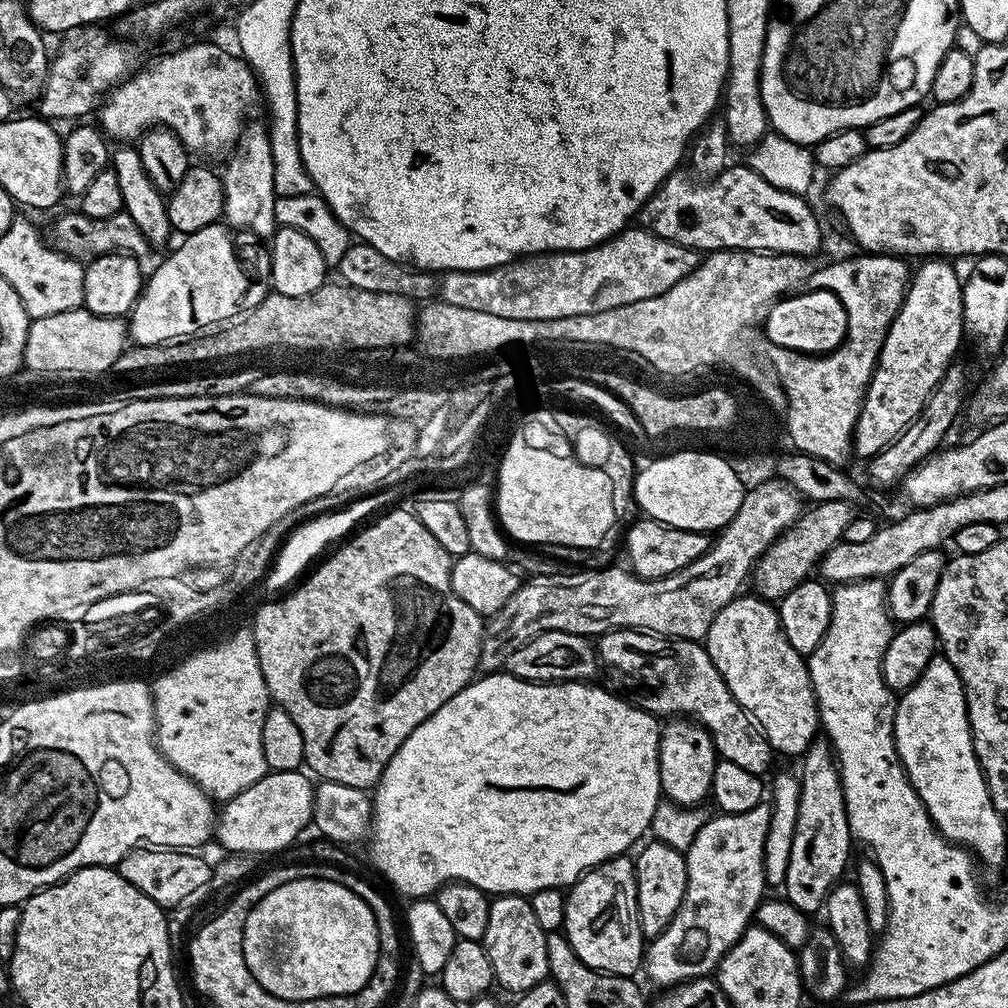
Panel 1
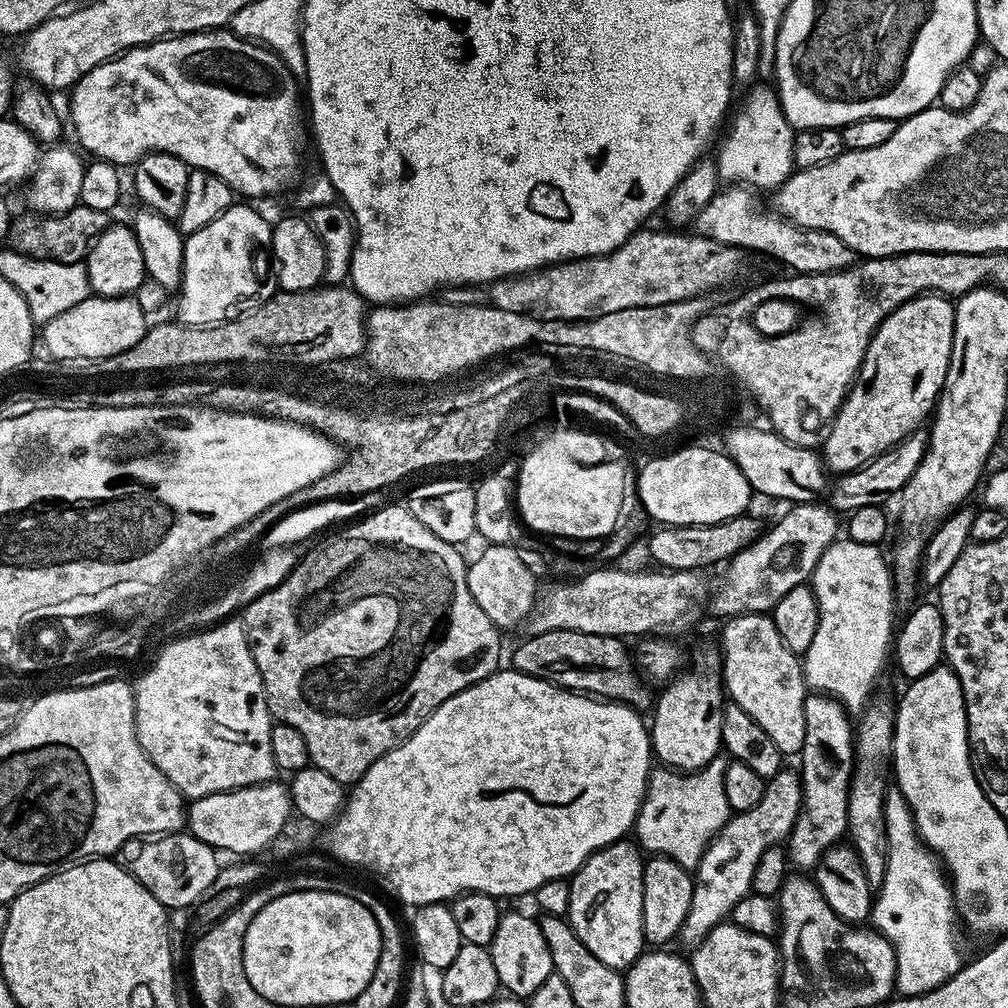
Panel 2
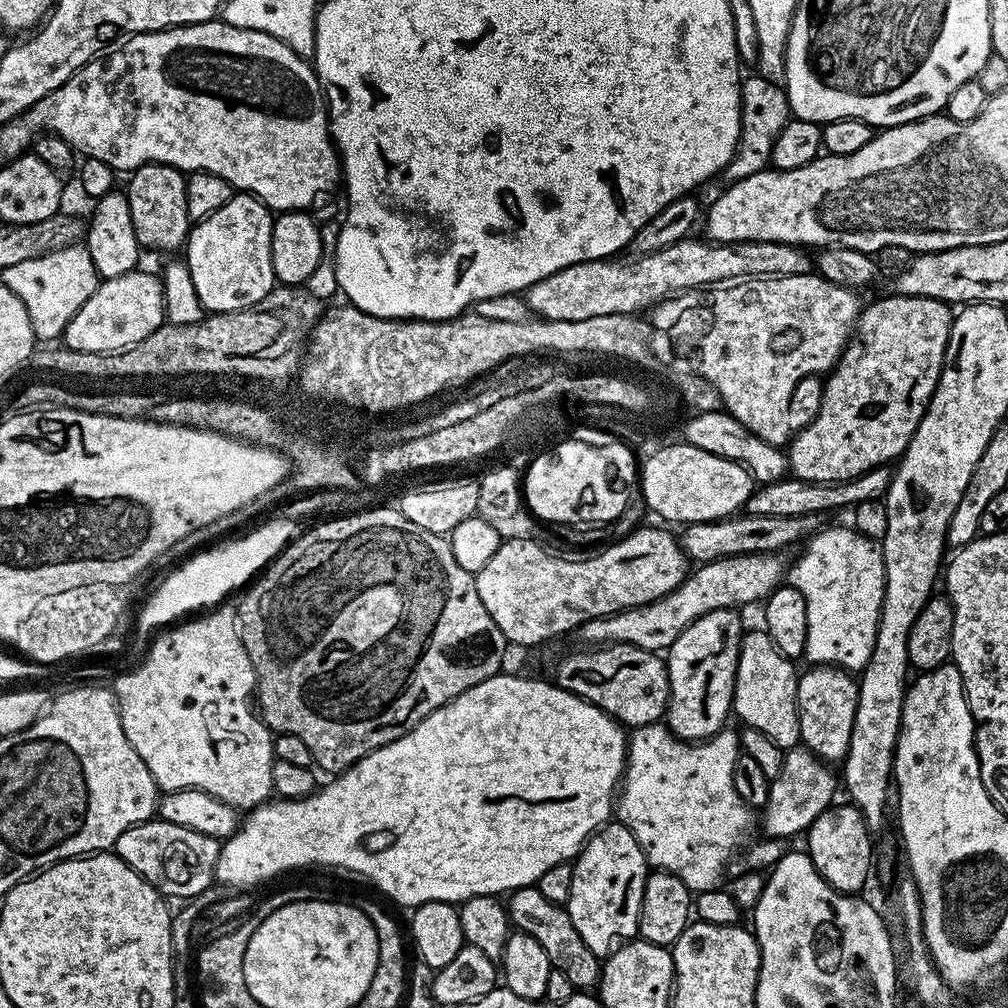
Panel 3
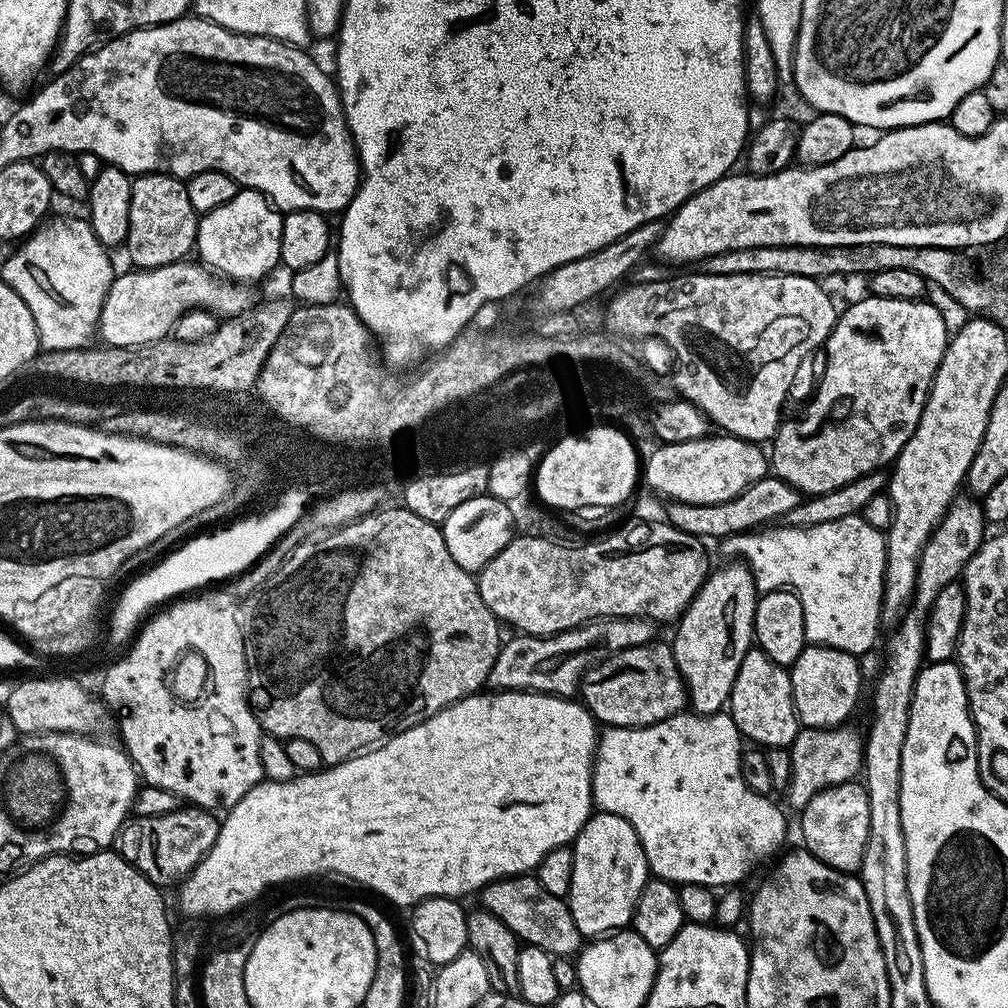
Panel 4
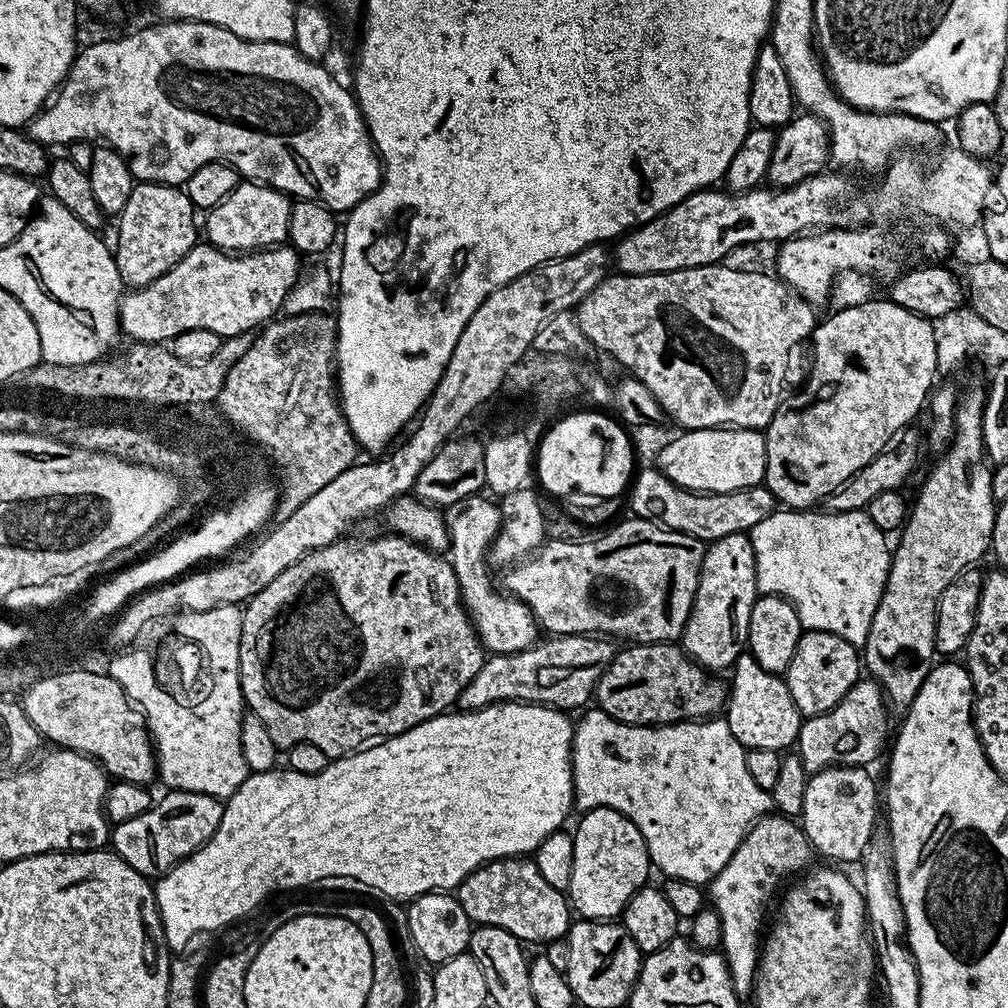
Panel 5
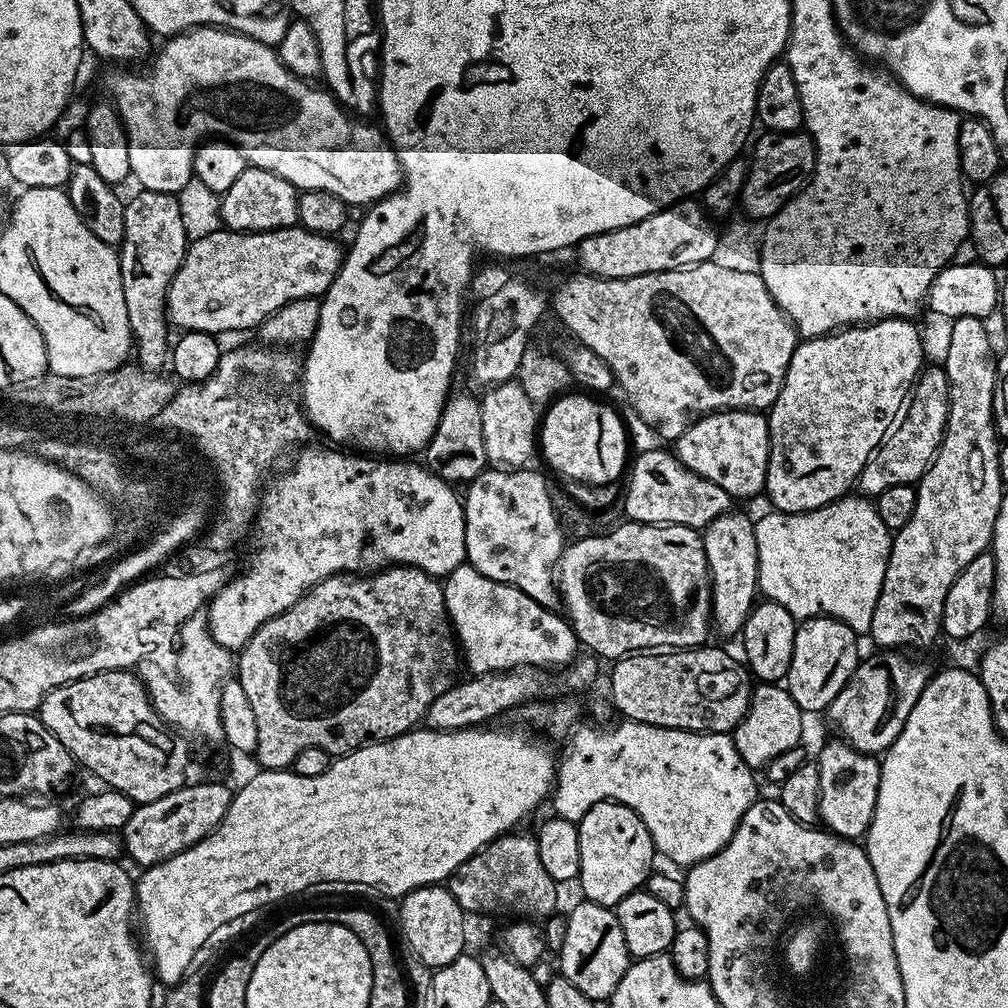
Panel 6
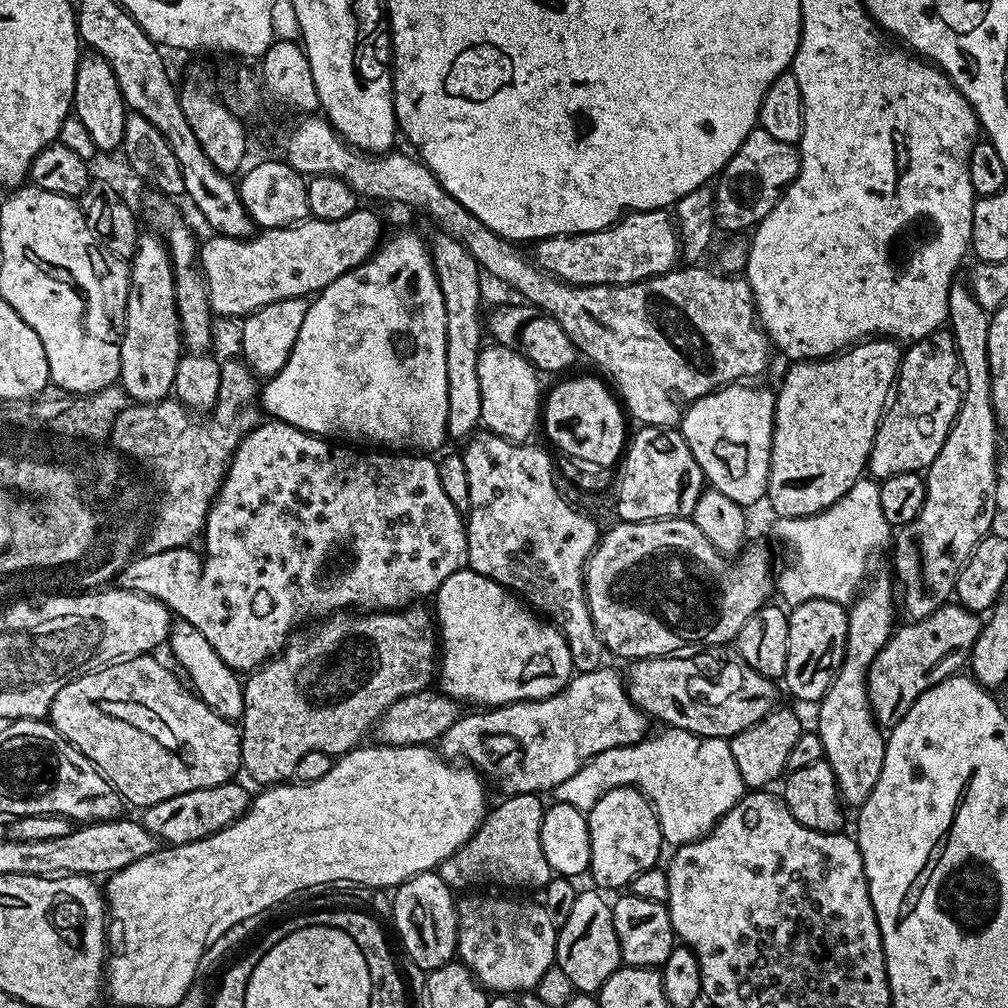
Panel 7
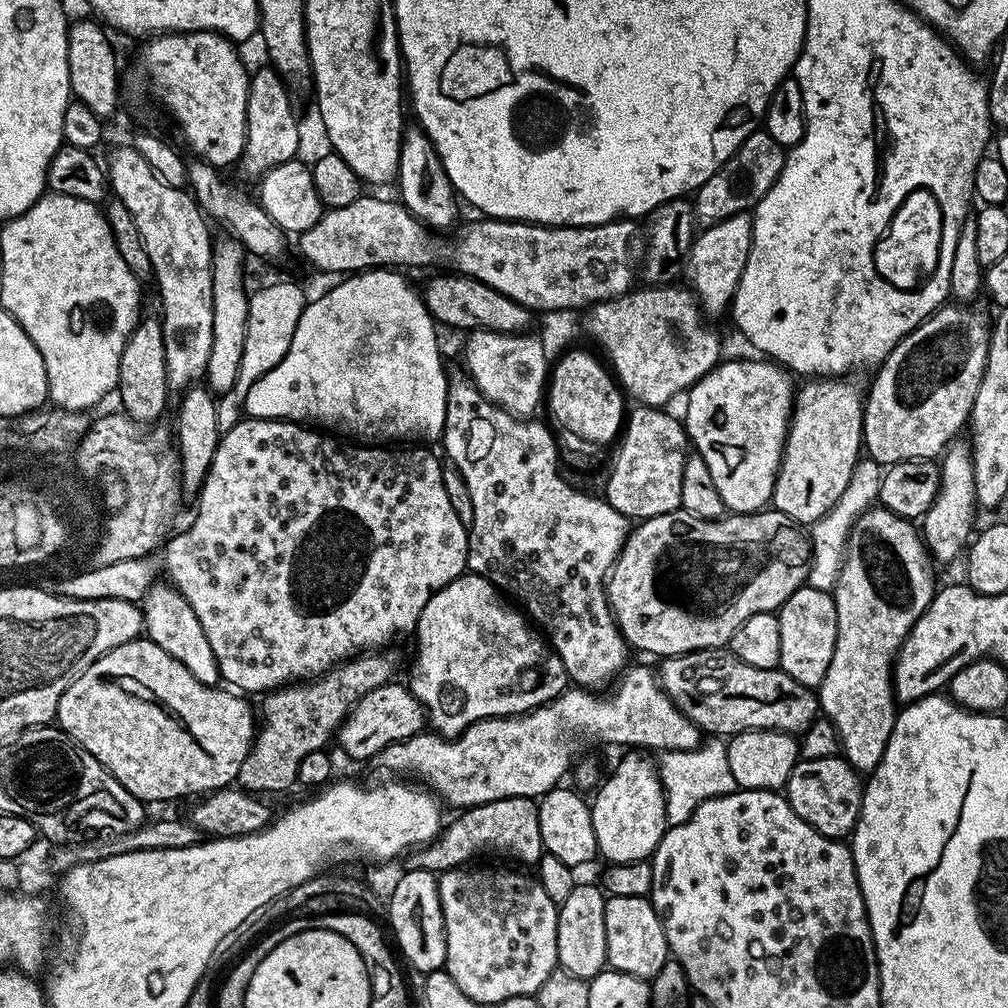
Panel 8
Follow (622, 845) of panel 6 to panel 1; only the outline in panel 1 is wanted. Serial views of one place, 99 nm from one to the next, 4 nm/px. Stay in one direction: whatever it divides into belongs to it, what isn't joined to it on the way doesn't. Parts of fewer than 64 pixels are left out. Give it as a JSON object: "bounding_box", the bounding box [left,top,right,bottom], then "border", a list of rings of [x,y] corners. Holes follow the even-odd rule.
{"bounding_box":[563,855,646,977],"border":[[[631,855],[615,856],[585,872],[566,892],[563,935],[586,966],[612,976],[635,977],[646,956],[636,897],[636,865]]]}

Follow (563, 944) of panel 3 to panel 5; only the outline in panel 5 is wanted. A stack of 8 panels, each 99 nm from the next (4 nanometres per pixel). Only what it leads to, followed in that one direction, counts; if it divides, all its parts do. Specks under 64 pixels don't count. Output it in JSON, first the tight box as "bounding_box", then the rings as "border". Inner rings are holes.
{"bounding_box":[454,856,574,946],"border":[[[507,856],[492,860],[468,875],[454,895],[473,925],[502,926],[502,930],[510,930],[514,938],[529,945],[546,946],[551,940],[565,939],[574,923],[567,895],[538,874],[538,866],[532,858]]]}

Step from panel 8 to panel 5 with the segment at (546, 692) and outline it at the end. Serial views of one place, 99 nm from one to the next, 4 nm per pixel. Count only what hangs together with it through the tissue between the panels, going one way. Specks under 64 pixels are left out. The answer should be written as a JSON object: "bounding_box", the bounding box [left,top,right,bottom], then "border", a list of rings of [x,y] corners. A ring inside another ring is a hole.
{"bounding_box":[444,496,540,655],"border":[[[467,496],[447,505],[444,513],[449,539],[448,558],[458,578],[461,600],[481,644],[493,655],[521,652],[537,643],[540,627],[525,603],[498,588],[496,590],[490,582],[485,566],[488,566],[491,542],[500,532],[502,514],[494,500],[492,502],[483,496]]]}

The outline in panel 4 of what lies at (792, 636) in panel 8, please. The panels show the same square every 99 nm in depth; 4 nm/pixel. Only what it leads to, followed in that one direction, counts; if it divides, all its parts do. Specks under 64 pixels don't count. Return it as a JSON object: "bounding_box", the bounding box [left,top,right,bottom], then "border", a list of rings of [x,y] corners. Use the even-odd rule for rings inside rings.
{"bounding_box":[790,644,860,728],"border":[[[808,644],[790,665],[796,719],[805,728],[838,728],[849,723],[848,715],[860,700],[860,662],[846,650]]]}

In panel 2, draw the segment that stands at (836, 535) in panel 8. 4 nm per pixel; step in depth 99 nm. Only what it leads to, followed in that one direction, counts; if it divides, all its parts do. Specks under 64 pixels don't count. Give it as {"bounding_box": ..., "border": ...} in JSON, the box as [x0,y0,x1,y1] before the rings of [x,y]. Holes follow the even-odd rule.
{"bounding_box":[802,538,898,714],"border":[[[838,538],[829,546],[826,550],[826,554],[822,554],[822,558],[818,558],[818,566],[812,571],[810,581],[810,586],[814,590],[816,601],[818,602],[820,617],[818,618],[818,634],[814,634],[814,639],[810,642],[810,650],[806,650],[802,657],[804,682],[813,693],[832,696],[835,700],[840,701],[840,703],[848,709],[849,713],[852,714],[859,713],[861,710],[867,708],[873,699],[874,693],[872,693],[872,687],[875,686],[876,679],[879,678],[880,671],[884,668],[884,663],[886,663],[887,660],[889,663],[890,649],[894,644],[894,623],[892,624],[892,615],[896,612],[898,601],[896,599],[896,590],[892,578],[892,569],[889,561],[886,559],[885,553],[883,556],[880,551],[881,549],[874,544],[863,544],[862,542],[854,542],[847,538]]]}

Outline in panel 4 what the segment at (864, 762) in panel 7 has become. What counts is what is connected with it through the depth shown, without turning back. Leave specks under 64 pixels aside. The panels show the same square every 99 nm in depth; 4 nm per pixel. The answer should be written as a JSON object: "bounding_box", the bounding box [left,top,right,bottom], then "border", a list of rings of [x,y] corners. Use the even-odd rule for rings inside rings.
{"bounding_box":[799,783,870,873],"border":[[[863,783],[839,784],[822,790],[799,813],[803,847],[826,866],[839,872],[859,873],[866,838],[870,834],[870,802]]]}

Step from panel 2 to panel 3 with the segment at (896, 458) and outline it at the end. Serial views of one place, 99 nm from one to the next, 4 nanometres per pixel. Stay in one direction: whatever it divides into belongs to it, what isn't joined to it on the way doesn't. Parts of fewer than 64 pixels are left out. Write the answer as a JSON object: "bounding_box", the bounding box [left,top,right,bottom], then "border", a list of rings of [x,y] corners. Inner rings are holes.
{"bounding_box":[746,466,893,518],"border":[[[888,466],[872,468],[854,480],[838,480],[835,484],[816,484],[812,480],[783,478],[769,484],[760,484],[746,505],[747,515],[770,514],[770,518],[794,518],[806,514],[829,514],[834,508],[851,509],[858,502],[878,500],[887,492],[893,469]]]}

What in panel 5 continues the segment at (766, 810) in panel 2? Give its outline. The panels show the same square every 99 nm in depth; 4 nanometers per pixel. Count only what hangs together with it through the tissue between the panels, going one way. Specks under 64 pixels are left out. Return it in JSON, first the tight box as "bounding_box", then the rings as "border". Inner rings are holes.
{"bounding_box":[798,678,890,774],"border":[[[871,678],[857,680],[855,686],[829,712],[807,717],[801,723],[798,755],[804,769],[811,774],[833,766],[854,768],[871,765],[871,760],[879,758],[884,743],[886,748],[890,740],[888,712],[890,708],[883,688]]]}

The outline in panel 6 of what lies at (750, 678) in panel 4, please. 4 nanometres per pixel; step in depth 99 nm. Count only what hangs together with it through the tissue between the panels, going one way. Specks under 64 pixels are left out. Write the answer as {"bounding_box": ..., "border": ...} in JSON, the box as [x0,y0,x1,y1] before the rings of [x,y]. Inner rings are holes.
{"bounding_box":[731,682,805,770],"border":[[[760,682],[753,687],[752,701],[748,704],[748,713],[731,733],[734,746],[748,767],[753,770],[767,769],[768,763],[778,754],[797,747],[804,732],[805,713],[801,712],[798,702],[788,692],[787,687],[776,682]]]}

